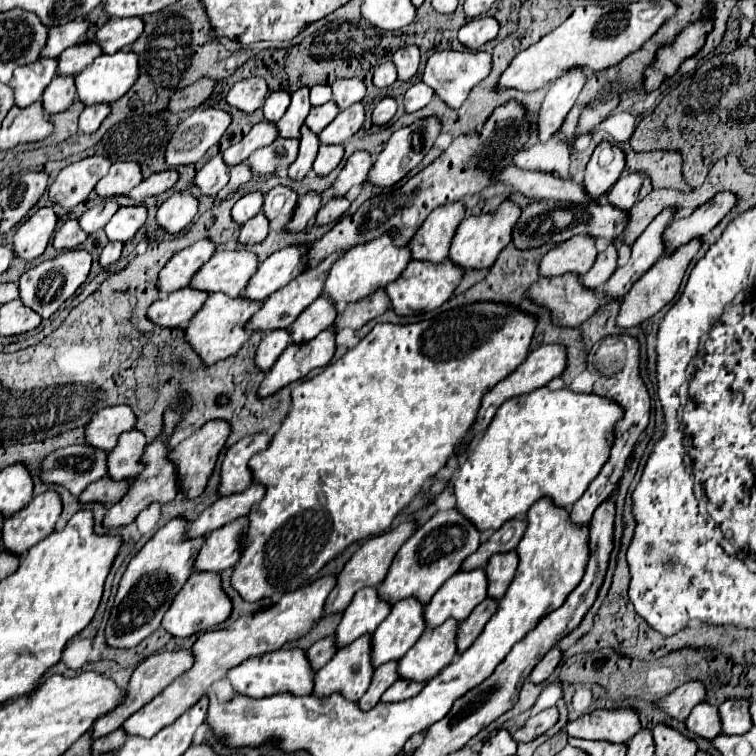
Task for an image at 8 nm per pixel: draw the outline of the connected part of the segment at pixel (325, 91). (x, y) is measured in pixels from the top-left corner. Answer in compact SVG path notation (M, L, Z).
M312 86L310 88L310 104L312 106L320 106L332 100L332 90L330 86Z

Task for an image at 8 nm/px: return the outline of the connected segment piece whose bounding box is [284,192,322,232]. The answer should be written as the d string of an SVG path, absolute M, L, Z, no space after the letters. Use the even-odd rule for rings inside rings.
M308 192L298 198L296 210L292 214L292 220L284 226L286 232L302 232L310 220L314 220L316 212L322 206L322 196L318 192Z

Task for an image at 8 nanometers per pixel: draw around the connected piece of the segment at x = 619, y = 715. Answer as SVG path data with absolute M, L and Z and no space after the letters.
M630 708L622 710L594 710L580 716L566 726L568 736L584 740L604 740L610 744L624 744L640 730L638 714Z

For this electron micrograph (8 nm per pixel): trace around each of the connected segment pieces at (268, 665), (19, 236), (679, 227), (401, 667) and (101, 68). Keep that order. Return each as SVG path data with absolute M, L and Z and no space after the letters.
M280 648L262 656L254 656L240 666L232 668L226 674L226 680L232 684L232 688L238 694L260 698L260 696L272 696L280 692L290 692L294 696L306 696L312 692L312 680L314 672L310 672L310 662L306 658L306 652L300 648Z
M40 208L38 212L34 212L14 232L14 240L12 240L14 254L24 260L38 258L46 250L56 222L58 218L52 208Z
M718 192L718 196L696 208L692 214L686 214L684 218L674 218L664 232L664 252L674 254L678 246L706 236L724 218L724 214L734 208L734 204L734 194Z
M446 620L434 630L426 630L418 642L398 660L396 674L400 680L428 682L456 656L456 620Z
M118 50L110 56L98 56L88 68L74 76L76 98L84 106L112 104L124 96L138 78L138 56L130 50Z

